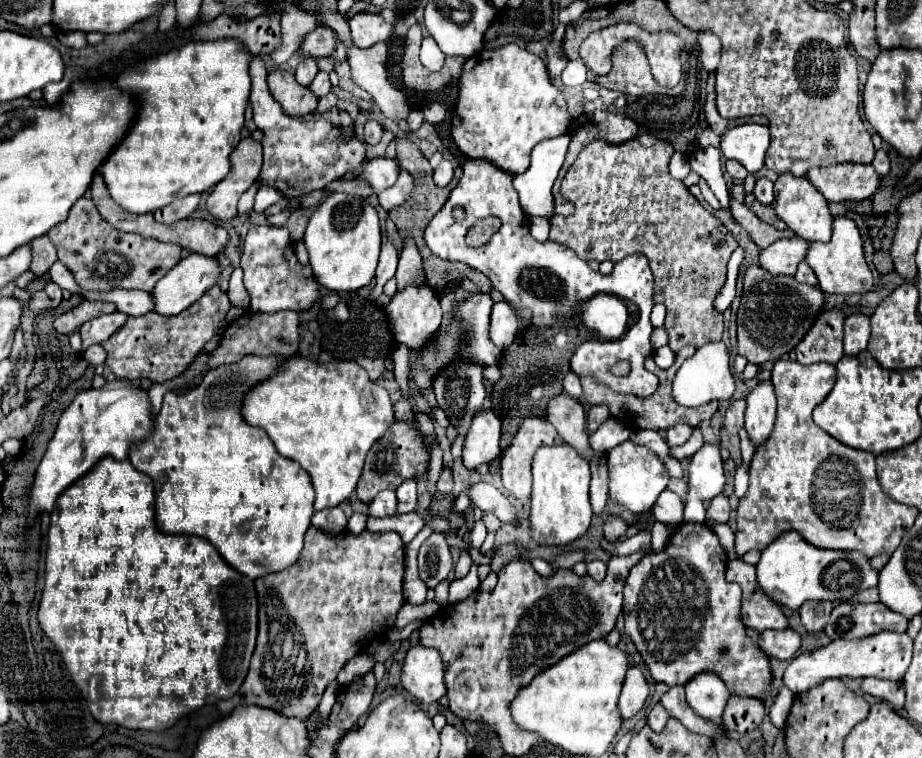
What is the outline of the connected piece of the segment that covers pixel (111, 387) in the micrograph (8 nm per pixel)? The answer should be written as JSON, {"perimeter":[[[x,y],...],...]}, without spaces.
{"perimeter":[[[112,380],[106,386],[84,390],[76,394],[72,404],[62,412],[46,454],[36,470],[36,478],[30,490],[30,518],[34,514],[52,510],[56,498],[84,472],[88,472],[100,458],[112,456],[116,460],[128,460],[130,448],[140,444],[150,434],[150,398],[140,386],[128,380]]]}

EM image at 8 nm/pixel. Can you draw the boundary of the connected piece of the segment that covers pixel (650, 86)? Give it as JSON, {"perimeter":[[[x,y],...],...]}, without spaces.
{"perimeter":[[[634,40],[622,42],[618,48],[614,48],[612,70],[606,76],[594,76],[592,72],[588,72],[588,80],[602,88],[616,90],[626,96],[670,92],[654,82],[650,66],[646,62],[644,48],[640,42],[634,42]]]}

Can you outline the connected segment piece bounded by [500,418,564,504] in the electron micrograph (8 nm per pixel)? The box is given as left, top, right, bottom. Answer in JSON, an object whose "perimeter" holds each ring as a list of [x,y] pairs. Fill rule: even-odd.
{"perimeter":[[[526,418],[516,432],[510,448],[502,456],[502,484],[504,488],[520,502],[530,502],[530,486],[532,486],[532,458],[534,452],[542,446],[562,444],[564,440],[558,436],[554,426],[544,418]]]}

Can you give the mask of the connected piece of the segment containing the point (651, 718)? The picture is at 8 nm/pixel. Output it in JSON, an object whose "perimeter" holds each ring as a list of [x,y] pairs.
{"perimeter":[[[656,704],[656,706],[650,710],[650,714],[648,714],[648,726],[650,726],[652,730],[660,732],[660,730],[666,726],[668,718],[670,718],[670,714],[668,714],[660,704]]]}

